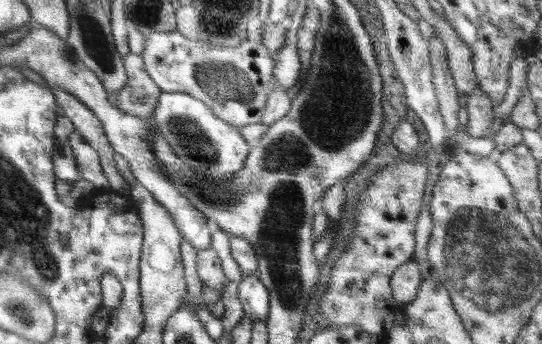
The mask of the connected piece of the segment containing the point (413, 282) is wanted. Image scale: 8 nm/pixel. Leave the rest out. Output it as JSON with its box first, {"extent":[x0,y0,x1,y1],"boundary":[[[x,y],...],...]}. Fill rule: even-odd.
{"extent":[390,254,422,308],"boundary":[[[415,254],[410,261],[399,265],[392,274],[390,285],[395,303],[403,308],[417,296],[422,281],[421,271]]]}

